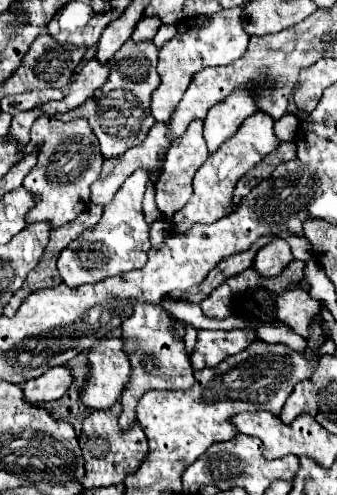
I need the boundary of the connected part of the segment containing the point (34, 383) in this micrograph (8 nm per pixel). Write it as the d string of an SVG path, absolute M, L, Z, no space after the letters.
M60 365L60 367L48 369L44 375L36 377L32 381L26 381L24 397L30 403L54 401L54 399L60 399L68 393L72 381L74 381L74 377L72 377L70 369L66 365Z

